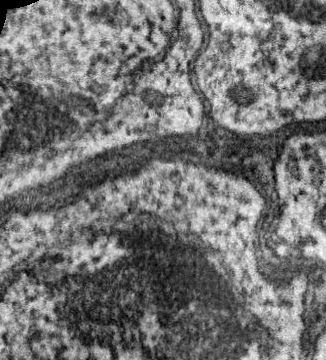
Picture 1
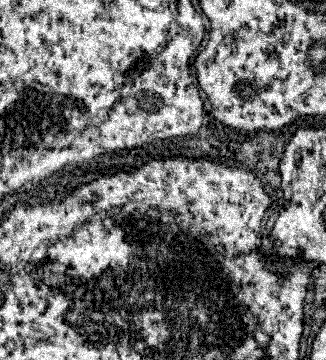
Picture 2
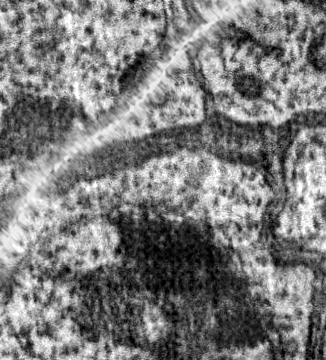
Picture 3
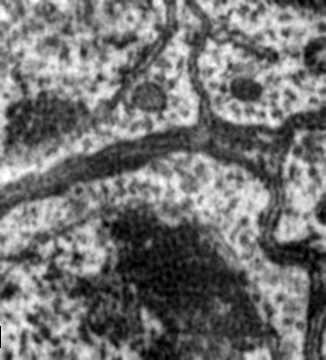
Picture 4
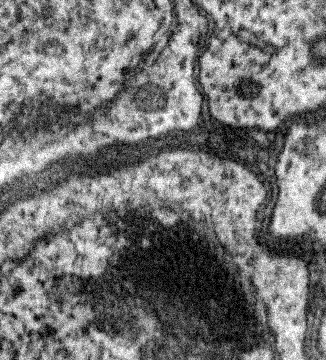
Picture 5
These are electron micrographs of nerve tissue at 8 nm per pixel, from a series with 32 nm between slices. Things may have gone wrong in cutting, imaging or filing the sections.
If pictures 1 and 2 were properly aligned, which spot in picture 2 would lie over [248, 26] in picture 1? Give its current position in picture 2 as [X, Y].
[252, 20]

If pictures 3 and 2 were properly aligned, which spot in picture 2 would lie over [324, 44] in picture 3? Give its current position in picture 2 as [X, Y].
[321, 47]

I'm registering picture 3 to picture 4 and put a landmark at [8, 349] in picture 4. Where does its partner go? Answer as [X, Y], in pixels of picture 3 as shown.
[12, 345]

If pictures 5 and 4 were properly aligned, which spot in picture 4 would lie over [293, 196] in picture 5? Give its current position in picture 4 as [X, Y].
[298, 200]

